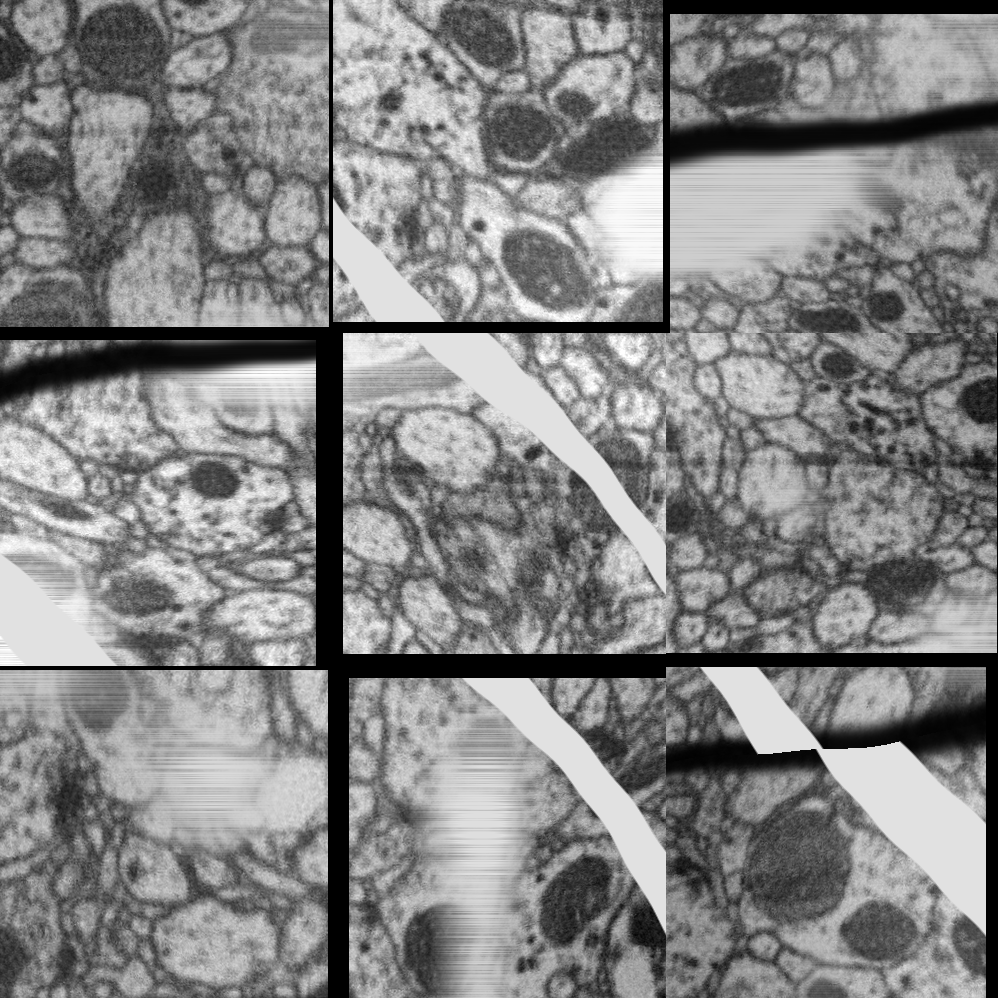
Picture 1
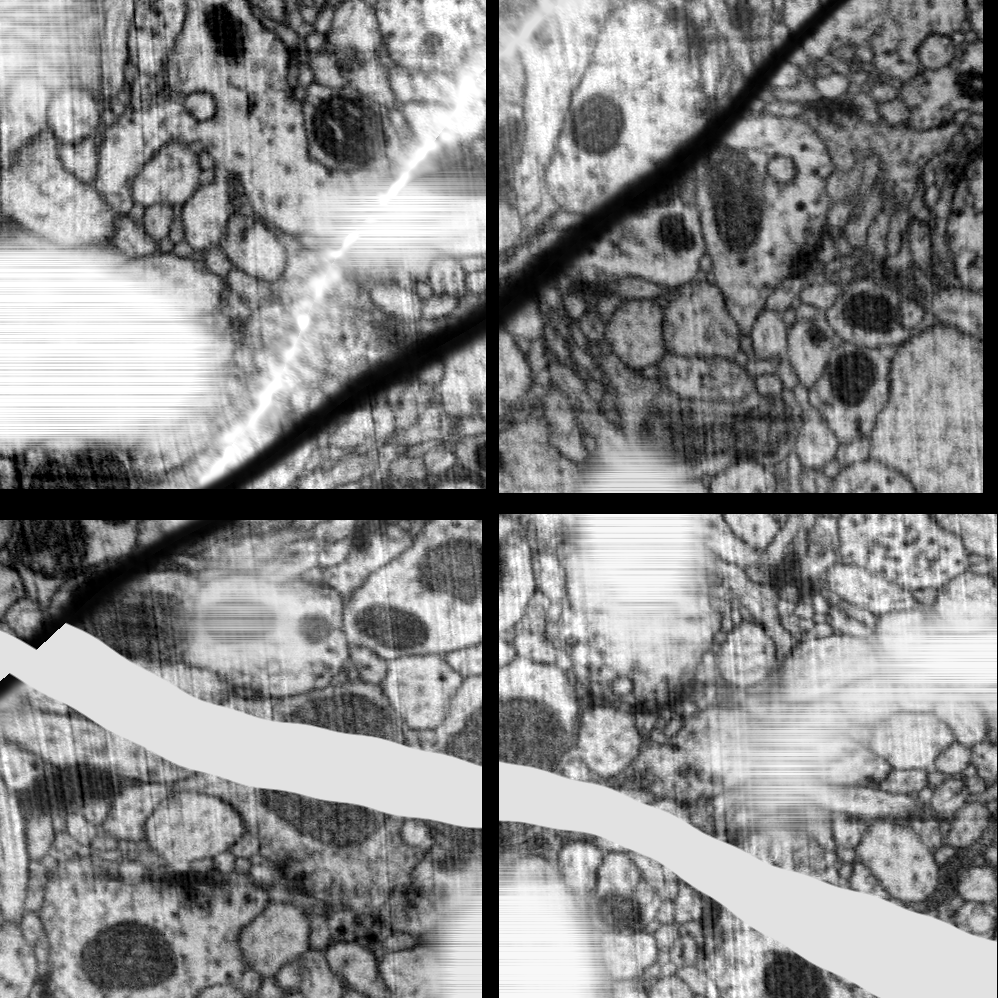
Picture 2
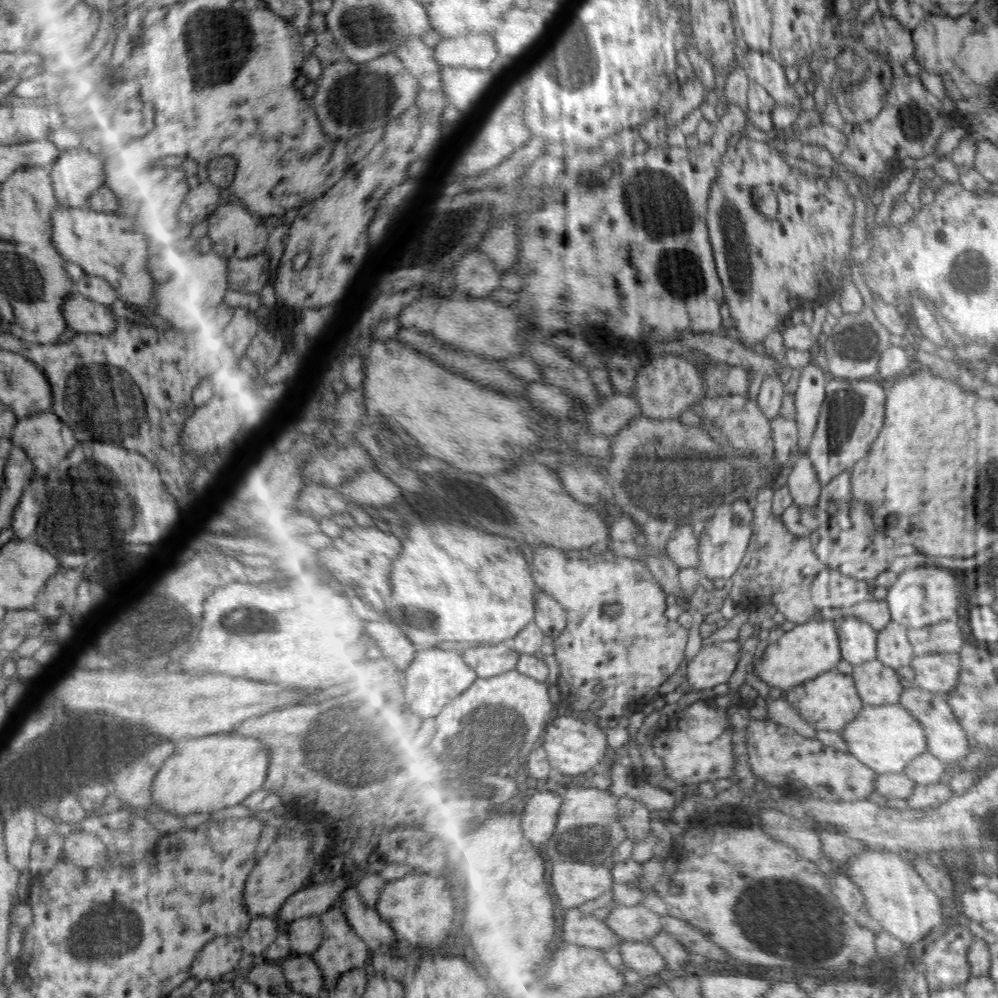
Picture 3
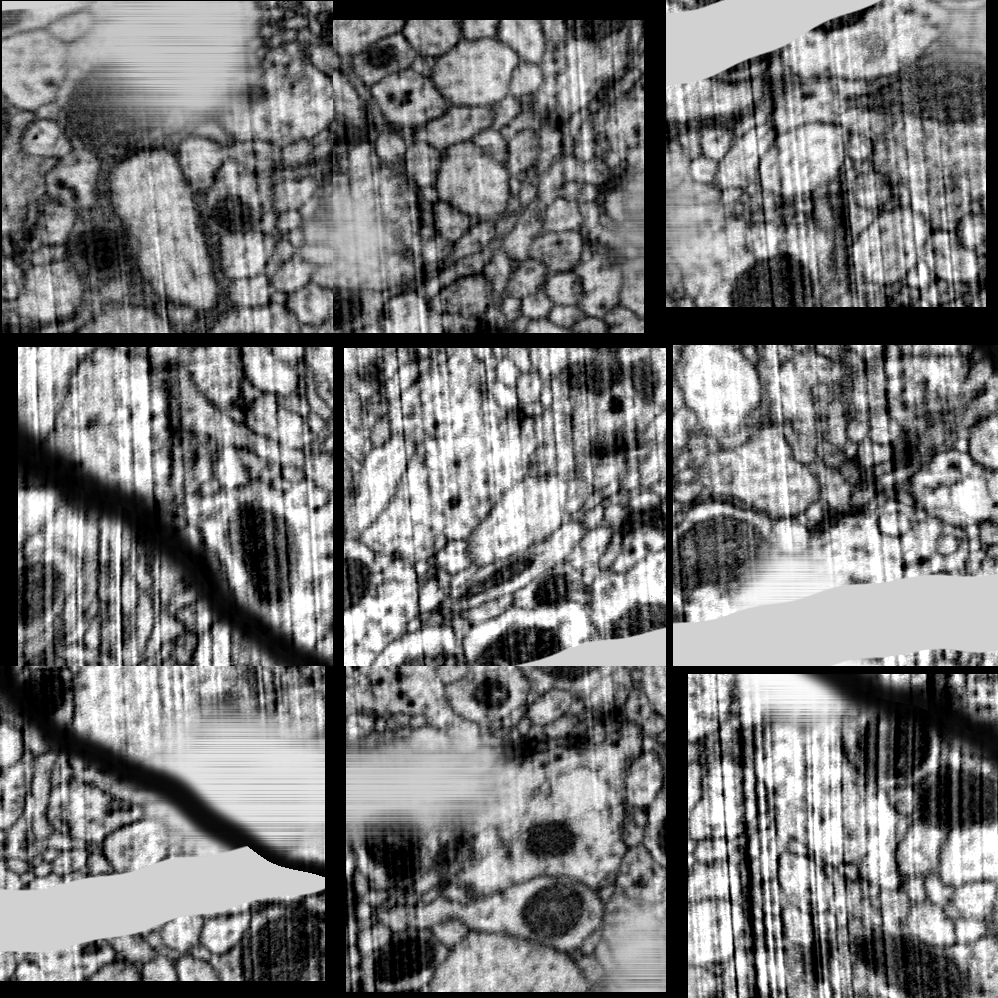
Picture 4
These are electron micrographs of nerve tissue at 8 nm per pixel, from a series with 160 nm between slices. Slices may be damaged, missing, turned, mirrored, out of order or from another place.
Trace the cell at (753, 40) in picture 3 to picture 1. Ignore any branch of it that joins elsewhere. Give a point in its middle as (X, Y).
(569, 688)

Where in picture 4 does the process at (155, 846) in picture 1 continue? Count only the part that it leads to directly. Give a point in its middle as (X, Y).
(707, 880)

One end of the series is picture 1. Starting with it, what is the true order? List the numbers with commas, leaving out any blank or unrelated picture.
1, 4, 2, 3

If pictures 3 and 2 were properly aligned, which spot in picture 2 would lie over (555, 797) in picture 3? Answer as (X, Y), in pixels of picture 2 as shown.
(595, 862)

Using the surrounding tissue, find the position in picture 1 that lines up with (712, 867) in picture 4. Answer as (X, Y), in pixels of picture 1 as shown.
(151, 867)

